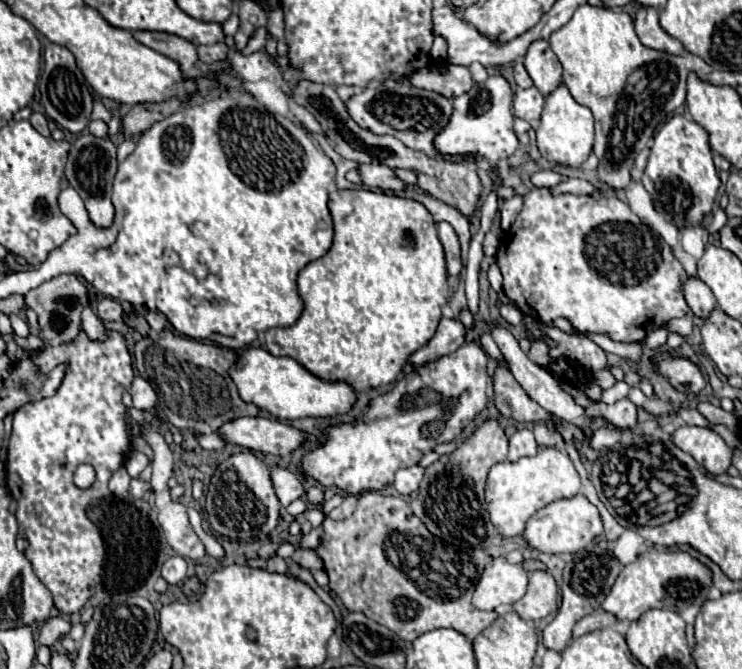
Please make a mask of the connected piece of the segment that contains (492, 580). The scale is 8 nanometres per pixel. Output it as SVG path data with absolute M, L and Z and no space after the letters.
M499 556L483 570L473 594L473 606L479 610L495 610L505 604L515 604L525 596L525 590L527 572Z

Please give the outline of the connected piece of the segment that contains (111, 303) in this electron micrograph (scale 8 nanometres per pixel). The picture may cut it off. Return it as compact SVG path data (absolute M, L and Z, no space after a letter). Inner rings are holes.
M103 298L99 300L97 304L97 316L103 320L103 322L111 322L111 320L121 320L121 304L113 298Z

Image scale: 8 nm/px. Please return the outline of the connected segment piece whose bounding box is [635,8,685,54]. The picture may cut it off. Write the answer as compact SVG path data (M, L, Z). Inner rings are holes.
M641 8L635 18L635 32L643 46L649 46L653 50L661 50L667 54L683 54L685 48L679 40L671 38L661 26L659 26L659 12L655 8Z

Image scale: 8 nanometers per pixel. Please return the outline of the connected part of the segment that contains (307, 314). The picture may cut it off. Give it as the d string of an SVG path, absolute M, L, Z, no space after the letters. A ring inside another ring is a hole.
M333 190L329 196L329 210L333 214L333 224L335 224L335 238L333 238L333 246L331 250L319 258L309 262L297 278L297 286L299 286L299 296L305 304L303 314L299 316L299 320L293 326L287 328L271 328L267 330L265 338L265 346L273 356L289 356L293 360L297 360L303 368L307 368L311 374L315 374L317 378L325 380L325 382L345 382L349 384L355 392L367 390L367 388L379 388L379 386L387 386L391 384L403 370L403 366L407 364L409 356L419 350L421 346L425 346L435 330L437 324L441 320L441 306L447 302L449 298L449 286L447 286L447 270L445 270L445 256L443 256L443 246L437 238L437 228L435 222L431 218L431 214L427 212L427 208L415 200L409 198L401 198L401 196L387 196L383 192L371 192L371 190Z

